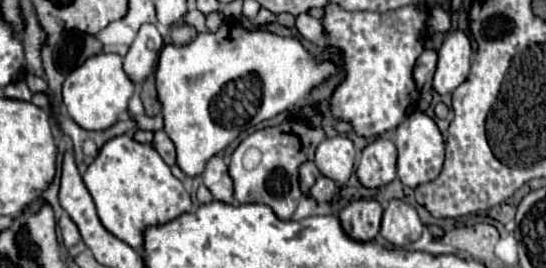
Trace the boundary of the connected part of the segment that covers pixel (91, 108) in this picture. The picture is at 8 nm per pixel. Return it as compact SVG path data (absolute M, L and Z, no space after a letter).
M100 52L72 70L62 84L62 100L70 118L86 130L102 130L116 122L118 114L128 110L128 100L134 94L132 80L122 70L122 56Z

